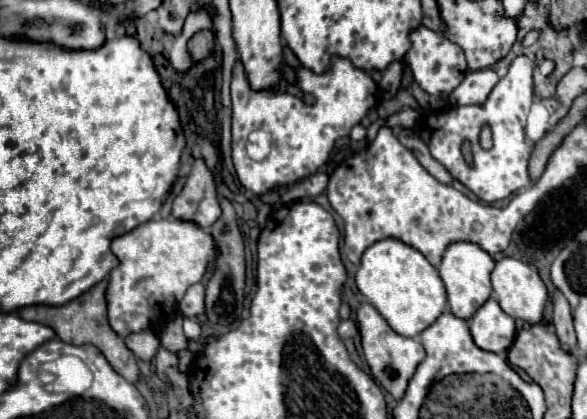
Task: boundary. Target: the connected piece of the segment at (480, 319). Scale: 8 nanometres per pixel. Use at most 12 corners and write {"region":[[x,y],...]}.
{"region":[[489,298],[469,320],[473,340],[489,352],[509,350],[515,320]]}

